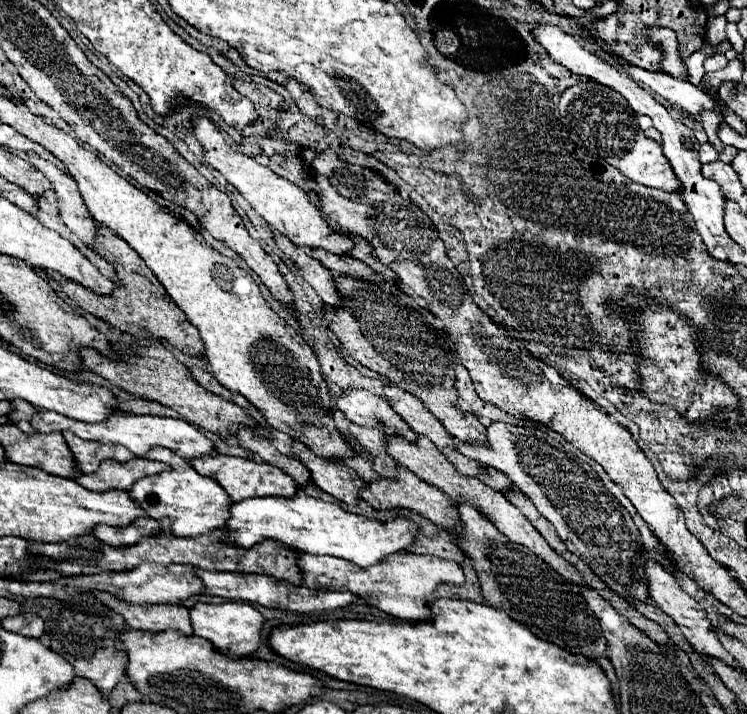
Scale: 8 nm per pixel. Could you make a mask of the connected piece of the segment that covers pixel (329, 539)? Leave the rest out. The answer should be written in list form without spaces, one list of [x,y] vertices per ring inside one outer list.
[[[299,492],[295,498],[283,498],[283,496],[247,498],[243,502],[231,504],[229,514],[231,514],[229,524],[225,526],[225,534],[221,536],[221,540],[229,546],[247,550],[263,540],[275,540],[285,548],[289,546],[293,550],[315,556],[325,554],[325,556],[343,558],[359,568],[369,568],[371,564],[377,564],[385,556],[405,550],[417,536],[417,526],[409,520],[395,518],[389,520],[387,524],[381,524],[377,520],[345,512],[341,506]]]

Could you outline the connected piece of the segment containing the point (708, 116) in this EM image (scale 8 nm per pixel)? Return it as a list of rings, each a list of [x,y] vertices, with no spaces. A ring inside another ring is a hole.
[[[701,112],[701,122],[703,122],[703,128],[709,136],[709,142],[721,152],[723,150],[723,142],[717,138],[717,124],[721,122],[721,116],[715,116],[715,112]]]

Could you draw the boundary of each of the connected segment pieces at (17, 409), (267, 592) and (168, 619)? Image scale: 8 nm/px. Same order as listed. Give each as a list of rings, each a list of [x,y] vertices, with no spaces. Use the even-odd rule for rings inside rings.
[[[11,400],[11,406],[13,406],[13,408],[11,408],[11,414],[7,414],[7,418],[9,418],[19,430],[23,430],[23,432],[27,432],[27,434],[33,434],[33,428],[31,428],[29,420],[31,420],[35,408],[33,408],[31,404],[27,404],[25,400]]]
[[[197,570],[195,572],[199,580],[203,580],[203,586],[207,588],[207,596],[219,596],[235,602],[249,602],[249,604],[261,604],[265,608],[277,608],[277,610],[293,610],[293,612],[309,612],[309,610],[333,610],[347,606],[357,600],[351,592],[339,592],[339,590],[309,590],[307,586],[293,586],[285,580],[275,580],[273,576],[265,574],[239,574],[239,572],[207,572]]]
[[[91,592],[101,604],[107,604],[113,612],[119,612],[127,624],[135,630],[147,632],[165,632],[165,630],[179,630],[191,636],[191,620],[189,610],[181,604],[131,604],[111,596],[109,592]]]

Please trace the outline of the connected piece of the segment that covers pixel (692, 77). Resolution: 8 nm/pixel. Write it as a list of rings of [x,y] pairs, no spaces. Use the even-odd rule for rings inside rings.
[[[705,44],[705,48],[703,50],[699,50],[699,52],[695,52],[691,58],[687,58],[687,82],[693,82],[695,86],[699,86],[701,84],[701,80],[703,80],[703,76],[705,76],[705,70],[703,70],[703,62],[705,62],[705,58],[707,56],[711,56],[713,52],[709,50],[709,46]]]

